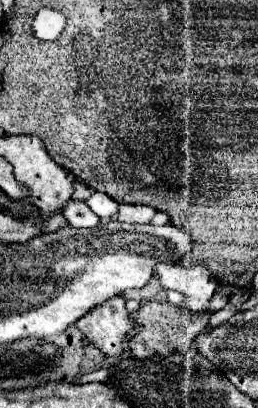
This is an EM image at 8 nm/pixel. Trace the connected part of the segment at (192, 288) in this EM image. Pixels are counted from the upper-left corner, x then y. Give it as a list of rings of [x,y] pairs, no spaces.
[[[158,263],[154,267],[156,275],[164,289],[173,289],[186,293],[188,303],[182,305],[188,313],[202,313],[208,309],[208,299],[214,293],[216,279],[206,267],[192,265],[182,267],[179,264]]]

